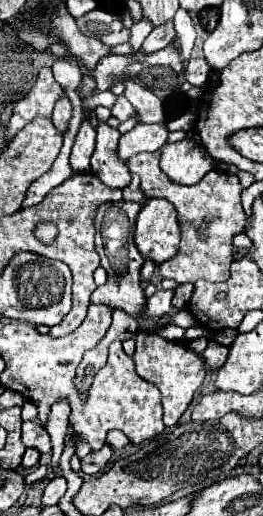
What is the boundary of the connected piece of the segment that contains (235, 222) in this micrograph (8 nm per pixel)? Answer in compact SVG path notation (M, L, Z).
M161 150L156 152L140 153L130 156L126 162L130 172L140 176L142 192L146 198L166 198L174 204L178 212L178 226L180 226L180 240L176 256L162 262L158 266L162 278L176 280L178 284L184 282L196 282L196 280L208 280L208 282L224 282L230 276L230 264L232 264L232 240L236 234L244 230L244 210L240 202L242 184L236 174L228 174L222 170L210 170L204 180L200 180L194 186L182 186L172 182L162 170L160 170Z

